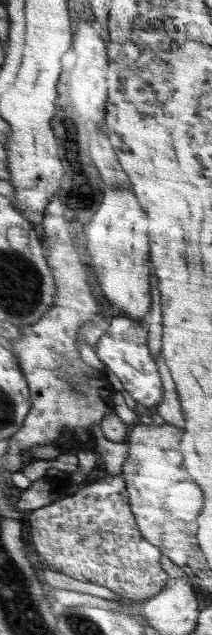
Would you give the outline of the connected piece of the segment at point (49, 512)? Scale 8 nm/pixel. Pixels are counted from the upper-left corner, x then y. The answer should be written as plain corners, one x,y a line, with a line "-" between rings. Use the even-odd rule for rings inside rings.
106,473
96,482
84,483
75,487
73,493
44,508
33,510
30,516
30,532
40,558
46,560
49,568
79,581
104,586
124,601
144,602
157,596
166,587
169,576
160,567
160,549
142,537
129,506
129,495
122,475
110,476

